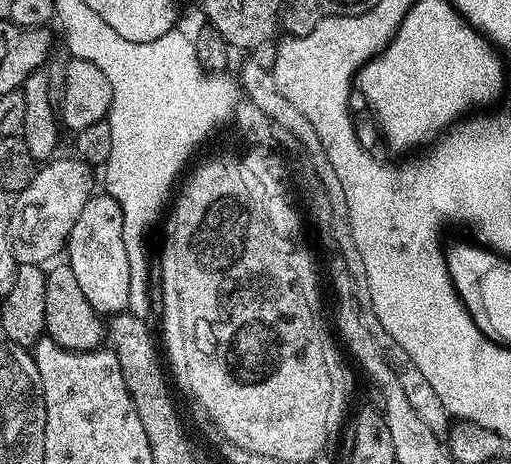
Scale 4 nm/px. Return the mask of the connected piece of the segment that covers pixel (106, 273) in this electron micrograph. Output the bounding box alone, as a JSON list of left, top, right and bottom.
[64,202,128,314]

